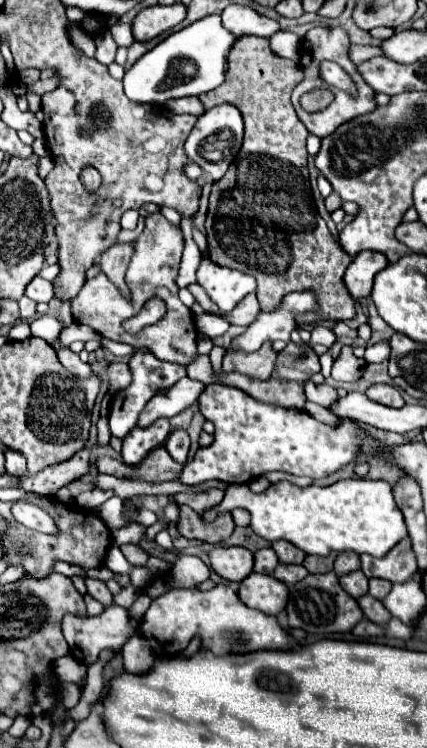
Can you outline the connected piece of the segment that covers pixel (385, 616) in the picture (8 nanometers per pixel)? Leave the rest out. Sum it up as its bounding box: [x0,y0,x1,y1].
[358,594,392,626]

